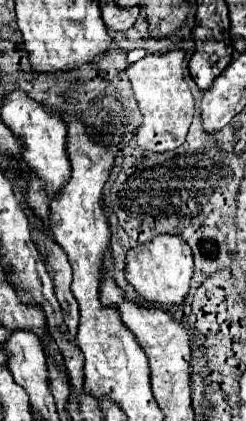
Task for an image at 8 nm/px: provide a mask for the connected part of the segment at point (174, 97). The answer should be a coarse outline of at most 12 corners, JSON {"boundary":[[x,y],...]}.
{"boundary":[[183,50],[125,70],[141,110],[135,140],[181,146],[193,118]]}

